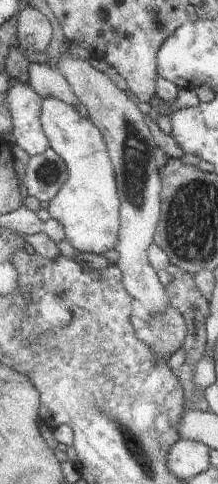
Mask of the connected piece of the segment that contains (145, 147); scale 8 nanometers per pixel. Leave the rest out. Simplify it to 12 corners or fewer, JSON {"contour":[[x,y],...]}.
{"contour":[[66,49],[53,60],[101,130],[121,195],[116,265],[152,317],[156,141],[137,101]]}

